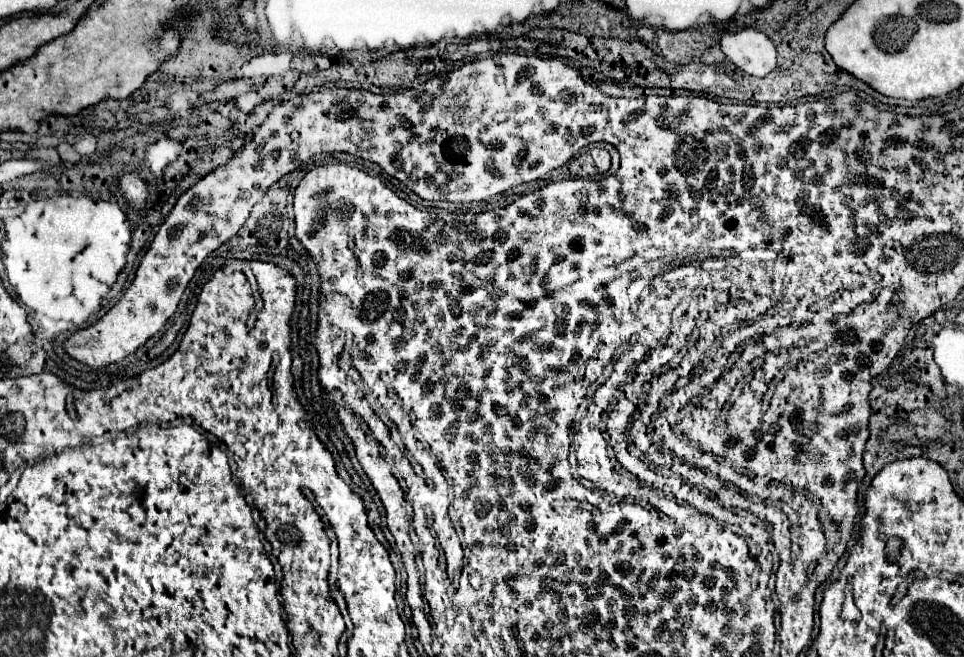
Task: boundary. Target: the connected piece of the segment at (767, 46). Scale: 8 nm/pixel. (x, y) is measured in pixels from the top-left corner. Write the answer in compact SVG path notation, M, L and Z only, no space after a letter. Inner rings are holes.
M742 29L738 33L724 33L720 47L724 55L748 75L764 77L776 67L774 43L756 29Z

